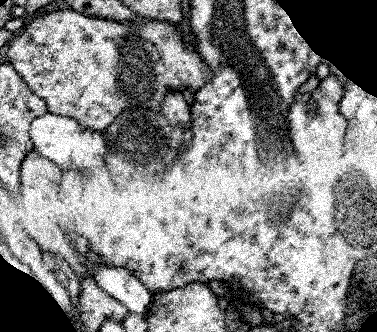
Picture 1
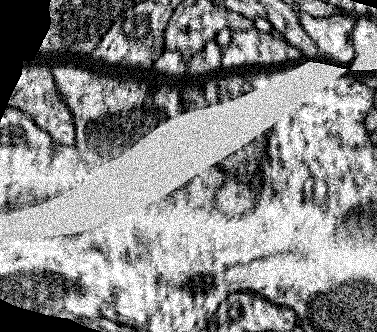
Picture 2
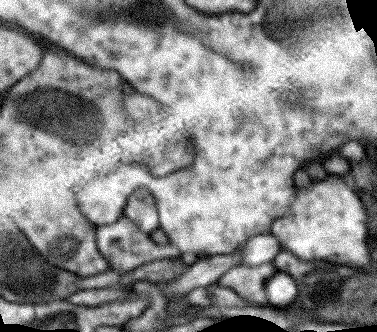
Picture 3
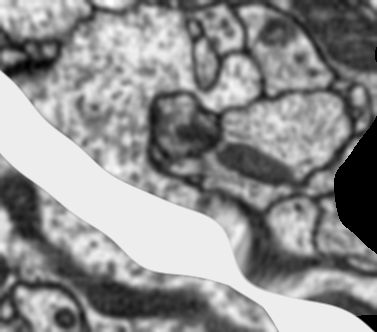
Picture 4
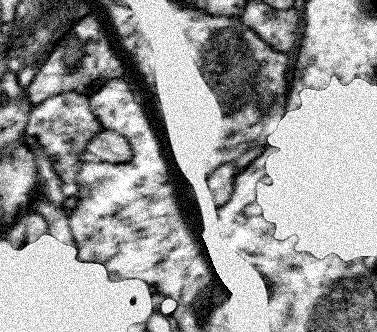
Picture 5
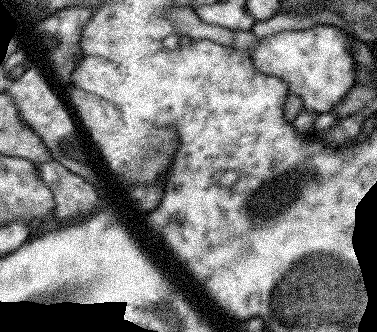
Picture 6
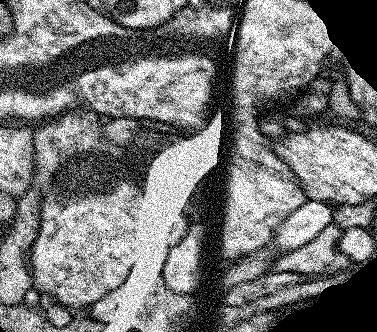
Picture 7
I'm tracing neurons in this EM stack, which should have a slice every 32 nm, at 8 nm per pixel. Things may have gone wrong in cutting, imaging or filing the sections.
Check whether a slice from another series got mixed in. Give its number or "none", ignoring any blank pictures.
none

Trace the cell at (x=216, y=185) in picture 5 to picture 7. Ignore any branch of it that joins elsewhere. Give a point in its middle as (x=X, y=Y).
(x=119, y=130)

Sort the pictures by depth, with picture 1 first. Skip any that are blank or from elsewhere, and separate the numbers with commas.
1, 7, 4, 3, 2, 6, 5

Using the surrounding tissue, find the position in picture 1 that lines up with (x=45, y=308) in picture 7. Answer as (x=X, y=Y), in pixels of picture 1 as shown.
(x=6, y=25)

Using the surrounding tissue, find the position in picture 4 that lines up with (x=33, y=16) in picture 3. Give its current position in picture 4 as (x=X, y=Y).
(x=246, y=309)

